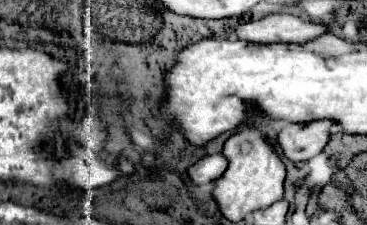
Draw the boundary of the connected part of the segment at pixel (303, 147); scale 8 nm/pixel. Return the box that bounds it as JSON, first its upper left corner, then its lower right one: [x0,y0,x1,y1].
[278,120,334,162]

